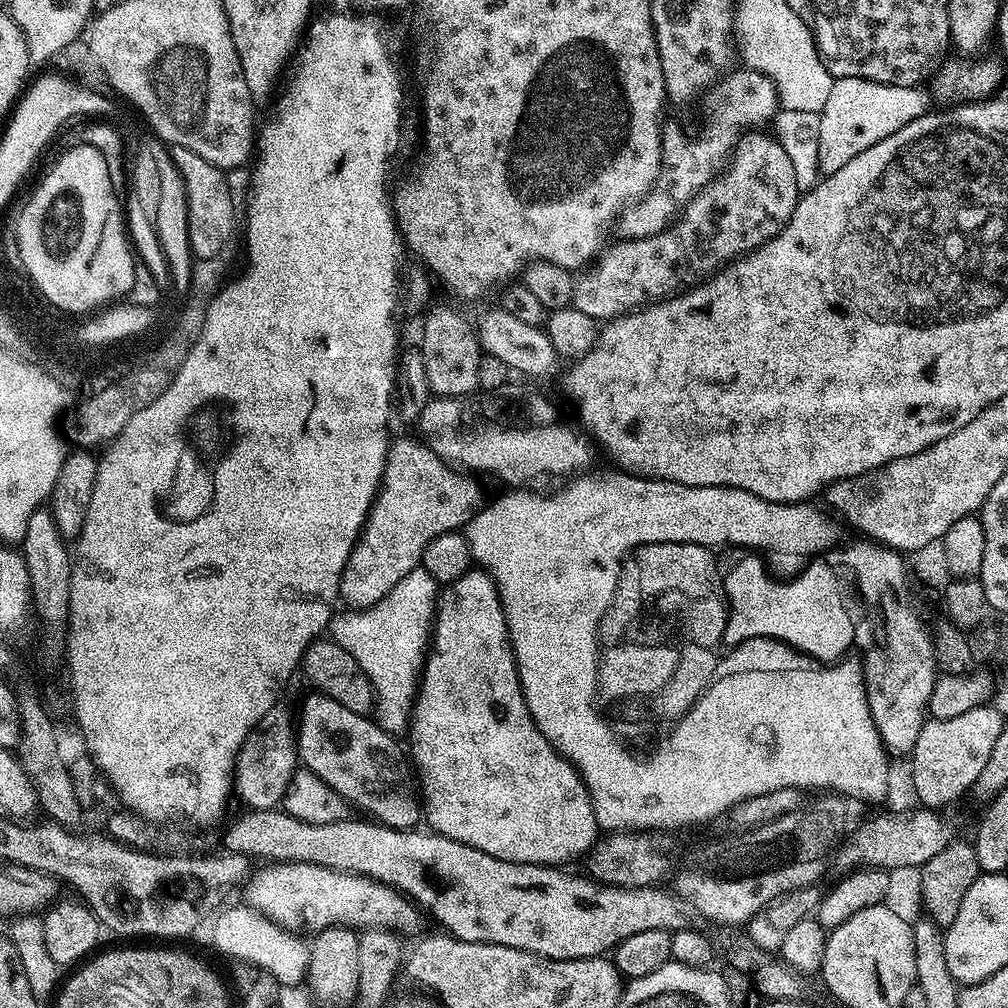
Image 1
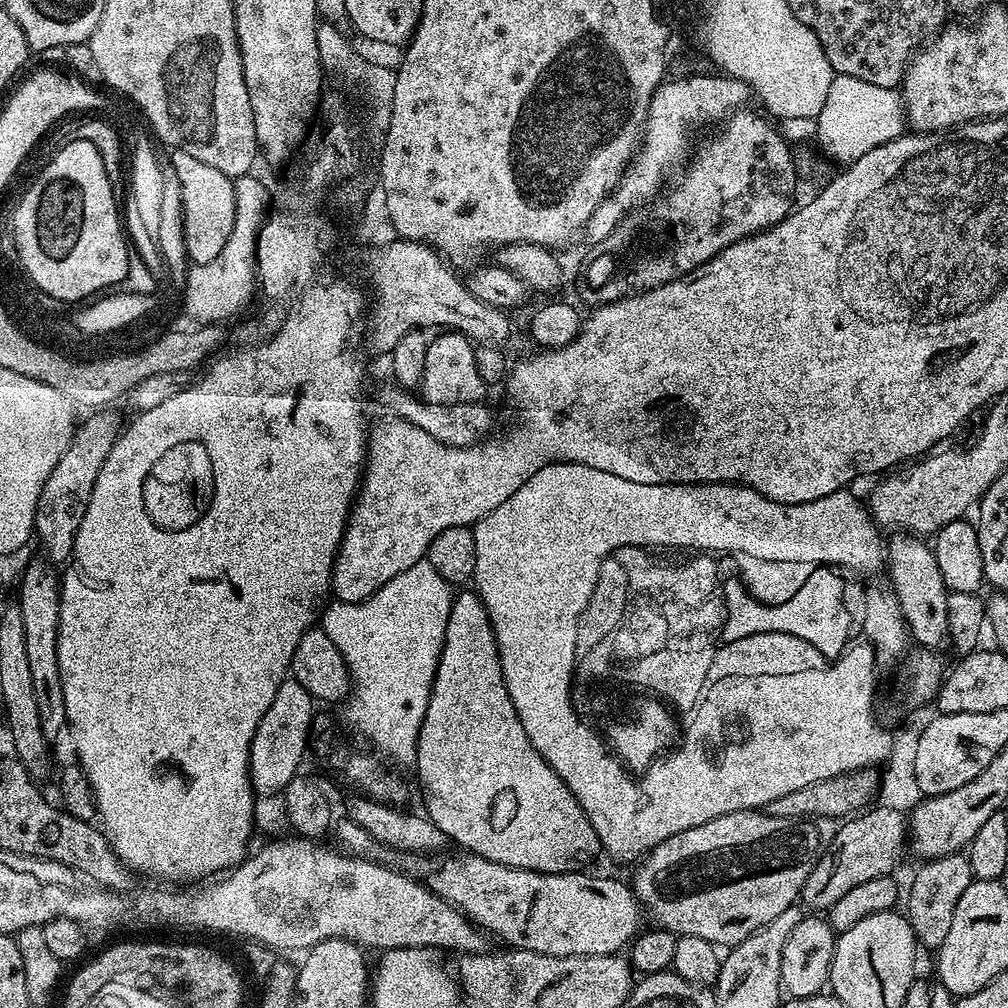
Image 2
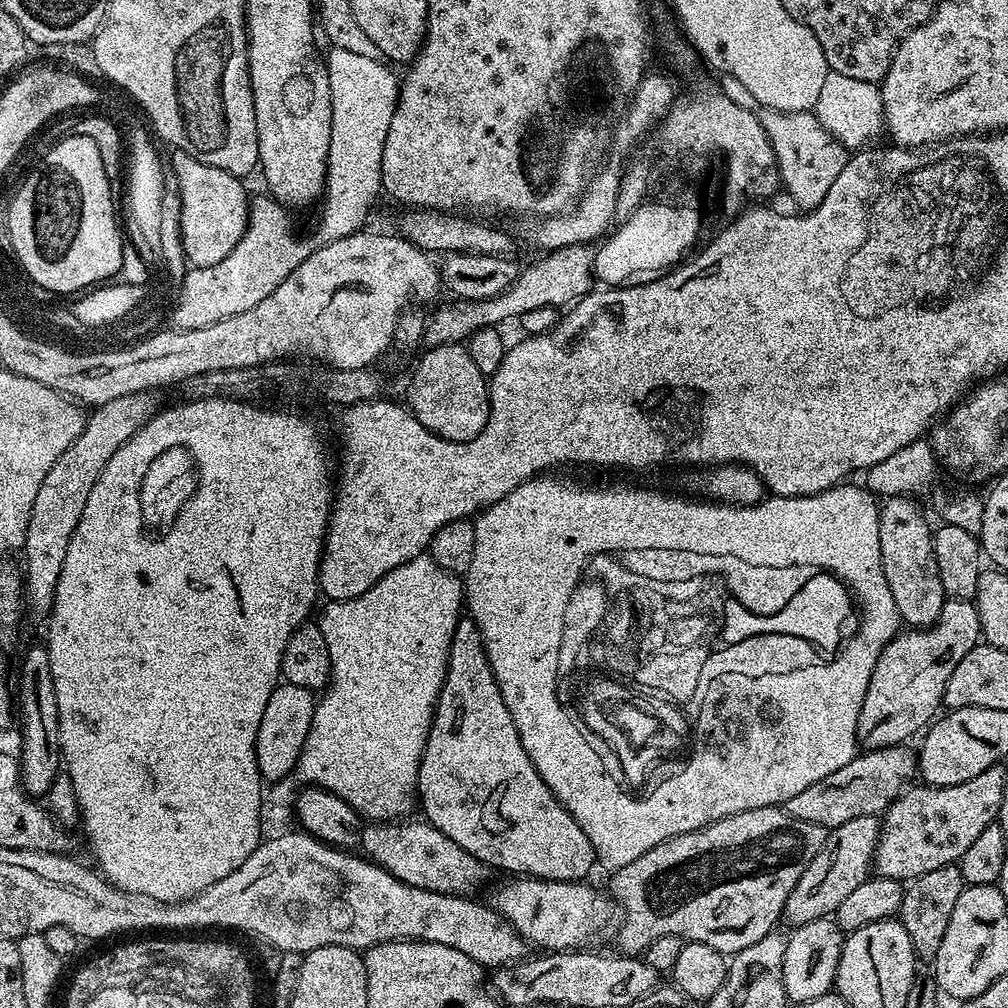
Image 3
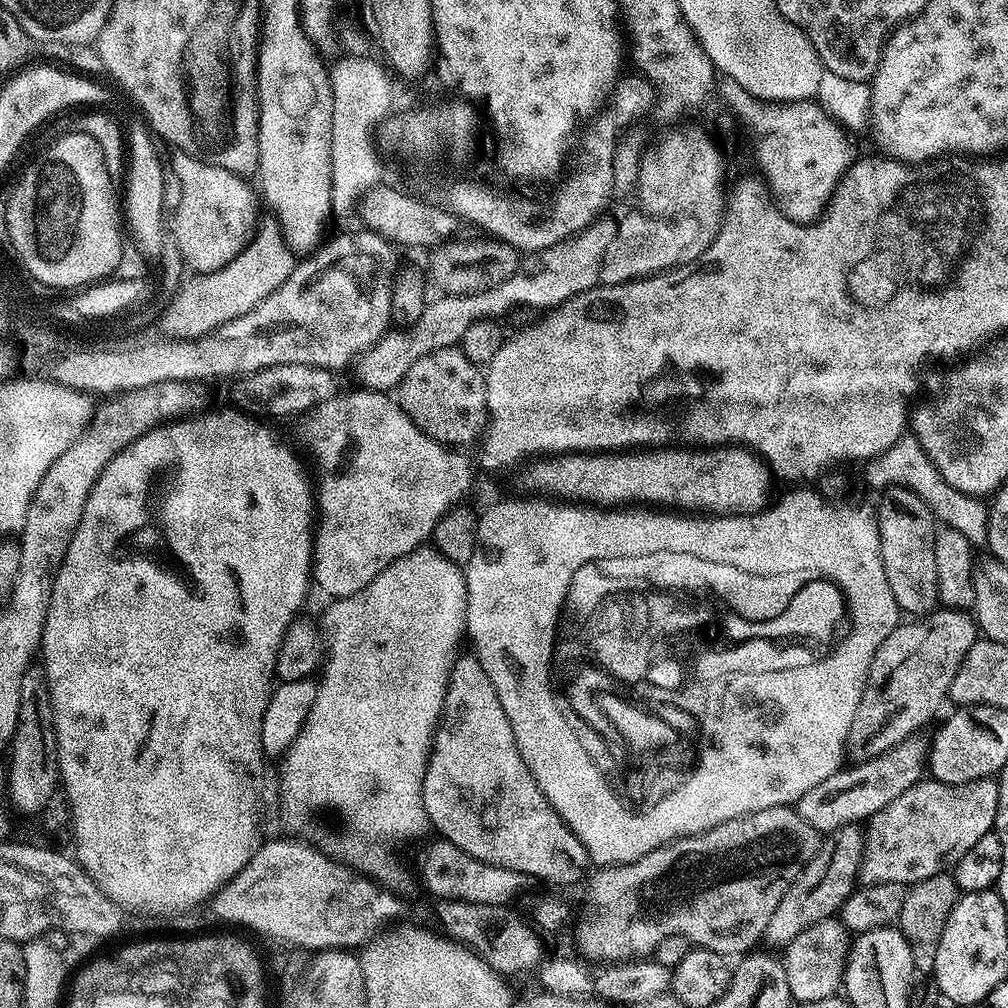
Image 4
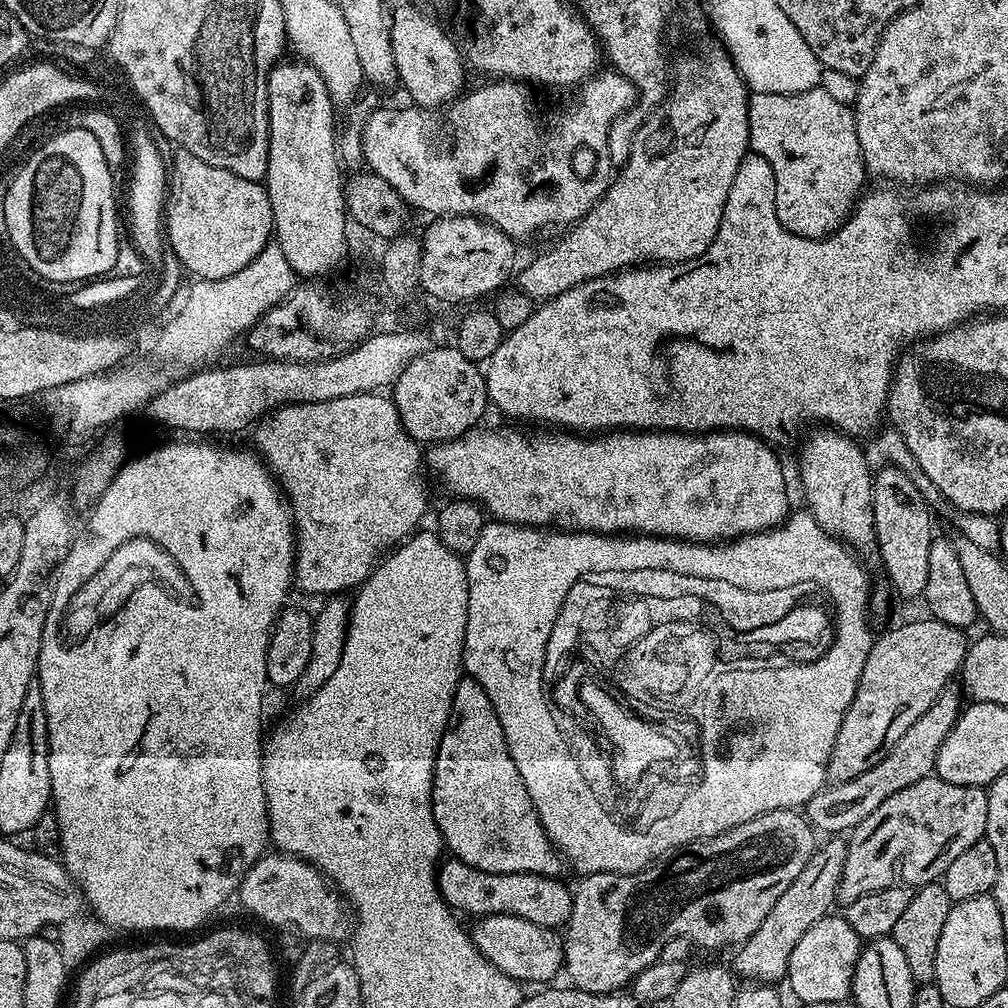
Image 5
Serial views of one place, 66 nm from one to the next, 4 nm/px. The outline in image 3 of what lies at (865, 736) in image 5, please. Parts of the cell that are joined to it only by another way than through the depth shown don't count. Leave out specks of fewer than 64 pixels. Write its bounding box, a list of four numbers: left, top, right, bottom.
[856,599,981,750]

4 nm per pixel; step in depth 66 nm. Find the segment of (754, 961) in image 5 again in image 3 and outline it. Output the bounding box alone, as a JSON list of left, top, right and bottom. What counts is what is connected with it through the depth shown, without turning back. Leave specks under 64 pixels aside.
[783,816,881,926]

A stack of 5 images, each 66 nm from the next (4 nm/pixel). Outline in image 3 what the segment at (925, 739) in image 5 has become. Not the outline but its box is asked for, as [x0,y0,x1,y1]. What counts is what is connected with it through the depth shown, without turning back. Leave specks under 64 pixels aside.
[782,746,917,830]

